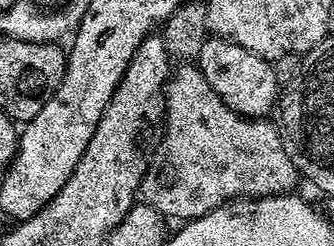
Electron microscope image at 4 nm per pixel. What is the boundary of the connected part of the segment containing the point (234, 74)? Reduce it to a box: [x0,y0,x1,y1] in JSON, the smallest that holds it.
[198,35,282,118]

